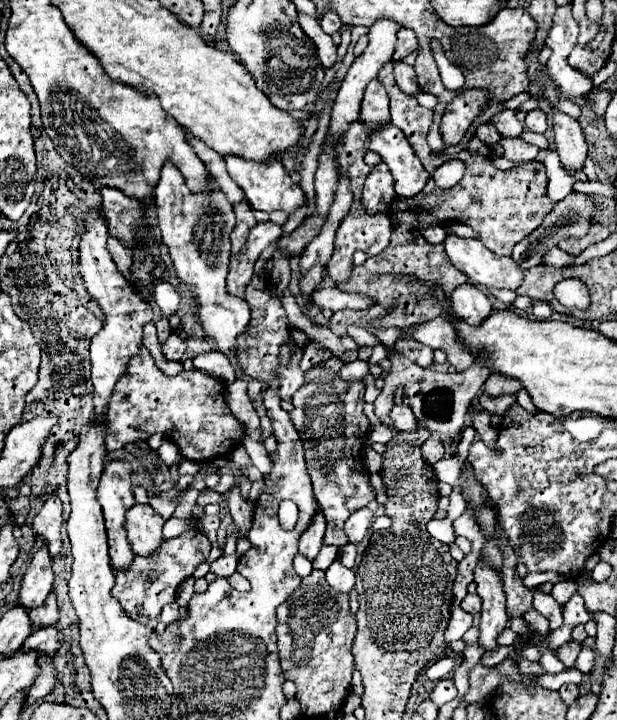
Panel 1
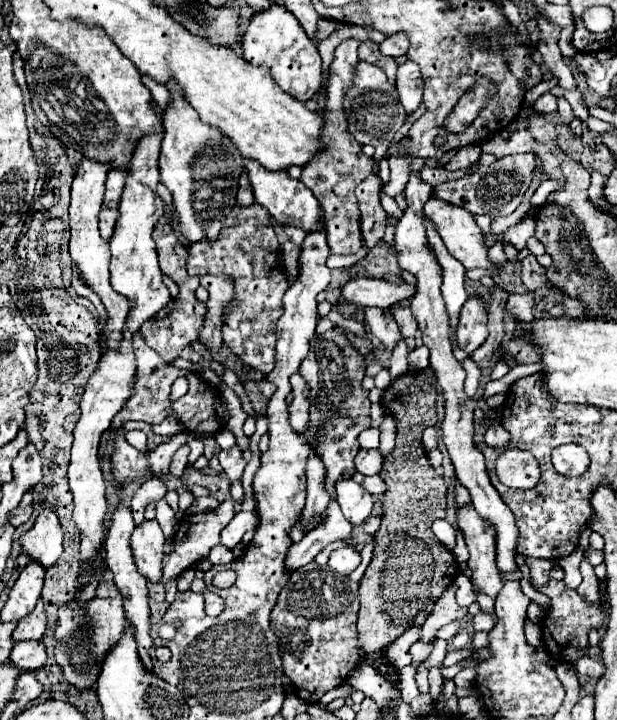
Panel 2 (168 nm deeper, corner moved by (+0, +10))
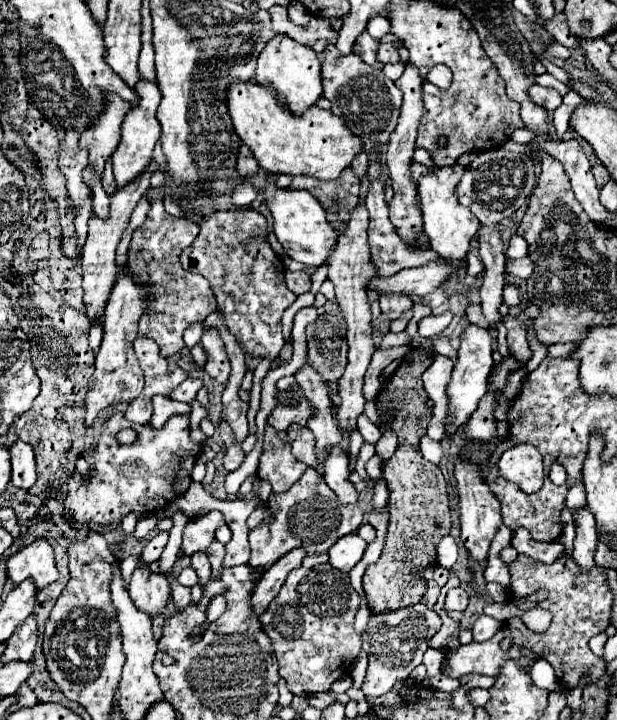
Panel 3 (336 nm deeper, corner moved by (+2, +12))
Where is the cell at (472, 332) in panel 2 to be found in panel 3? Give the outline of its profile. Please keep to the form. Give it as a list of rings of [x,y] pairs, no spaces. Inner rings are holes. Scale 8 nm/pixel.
[[[467,324],[463,334],[461,334],[461,346],[459,346],[459,360],[453,368],[451,382],[447,386],[447,396],[449,396],[449,418],[445,424],[445,434],[451,436],[459,430],[459,426],[477,410],[479,400],[487,394],[487,376],[493,368],[493,358],[491,358],[491,334],[487,328]]]

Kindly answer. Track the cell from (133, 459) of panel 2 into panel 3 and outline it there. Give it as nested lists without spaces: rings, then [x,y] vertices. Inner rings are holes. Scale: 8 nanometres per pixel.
[[[115,412],[103,424],[103,432],[95,450],[91,478],[85,484],[81,476],[69,478],[69,494],[65,500],[65,516],[75,522],[111,524],[135,512],[137,516],[163,510],[173,498],[183,494],[191,484],[191,470],[201,448],[189,438],[189,416],[173,416],[161,430],[149,424],[129,424],[123,412]],[[121,428],[133,428],[137,440],[129,446],[117,442]]]

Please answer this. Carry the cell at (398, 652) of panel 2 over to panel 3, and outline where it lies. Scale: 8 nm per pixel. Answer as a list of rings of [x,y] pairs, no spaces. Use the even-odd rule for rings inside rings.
[[[423,602],[413,604],[413,608],[397,610],[391,614],[371,616],[367,634],[363,636],[363,650],[369,654],[369,668],[363,682],[363,694],[367,698],[381,696],[389,692],[397,682],[407,680],[409,672],[421,664],[425,650],[429,648],[429,640],[441,628],[441,618],[435,610],[427,608]]]

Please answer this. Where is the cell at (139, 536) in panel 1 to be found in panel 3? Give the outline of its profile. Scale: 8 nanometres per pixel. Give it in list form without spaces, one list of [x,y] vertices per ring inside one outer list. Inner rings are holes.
[[[139,558],[139,564],[129,582],[129,596],[137,608],[145,610],[149,616],[155,616],[163,612],[169,594],[169,582],[165,574],[151,572],[149,564],[143,564]]]

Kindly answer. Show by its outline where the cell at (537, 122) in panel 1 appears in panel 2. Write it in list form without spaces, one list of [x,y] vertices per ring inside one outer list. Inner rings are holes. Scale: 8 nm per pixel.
[[[543,94],[543,96],[539,96],[537,98],[537,102],[533,104],[535,106],[535,110],[537,112],[541,112],[541,114],[545,114],[545,116],[549,116],[549,114],[553,114],[555,110],[557,110],[557,98],[553,96],[553,94]]]

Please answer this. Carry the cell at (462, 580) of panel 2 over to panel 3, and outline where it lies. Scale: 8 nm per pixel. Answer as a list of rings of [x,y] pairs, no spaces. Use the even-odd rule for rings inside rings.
[[[463,586],[451,588],[451,590],[447,592],[445,610],[459,610],[459,612],[463,612],[463,610],[467,608],[467,604],[469,604],[469,594],[467,594],[467,590],[465,590]]]

